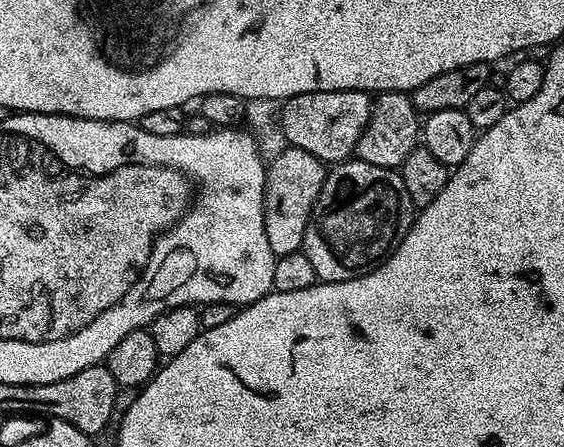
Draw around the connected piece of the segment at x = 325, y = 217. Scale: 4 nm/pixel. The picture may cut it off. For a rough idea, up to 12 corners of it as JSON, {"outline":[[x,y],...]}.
{"outline":[[338,162],[305,229],[321,282],[389,257],[415,207],[396,169]]}

